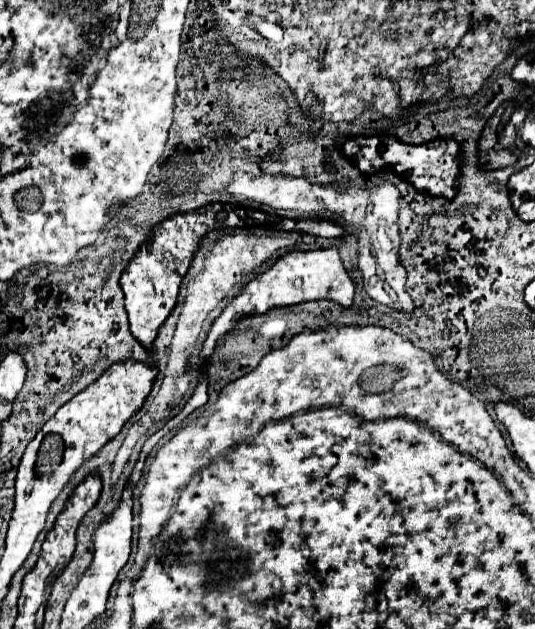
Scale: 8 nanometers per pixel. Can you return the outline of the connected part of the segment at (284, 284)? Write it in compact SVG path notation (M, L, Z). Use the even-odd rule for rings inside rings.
M311 250L311 252L287 252L267 272L251 280L243 292L229 304L239 316L265 314L275 306L293 306L309 300L331 300L343 308L351 306L355 286L347 276L337 250Z

